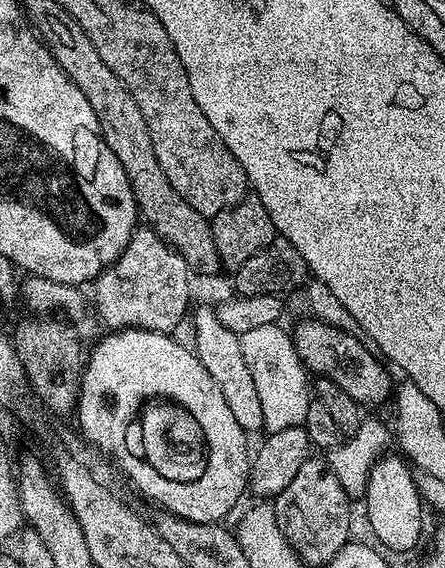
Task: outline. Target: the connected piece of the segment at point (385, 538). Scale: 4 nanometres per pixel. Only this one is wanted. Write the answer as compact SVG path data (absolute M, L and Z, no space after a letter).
M398 453L390 454L379 457L370 470L364 496L366 519L370 522L371 533L379 539L377 542L387 552L410 551L422 539L422 492L416 479L410 476L411 466L403 456Z

